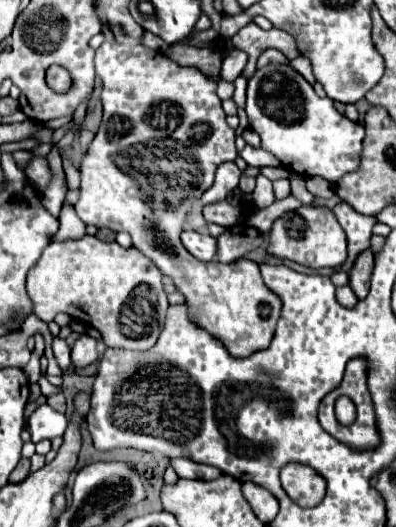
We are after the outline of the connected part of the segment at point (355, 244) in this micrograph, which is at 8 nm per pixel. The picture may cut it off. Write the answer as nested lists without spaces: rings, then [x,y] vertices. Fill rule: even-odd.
[[[339,203],[333,209],[333,215],[337,217],[339,225],[343,227],[343,231],[347,235],[349,257],[343,263],[341,271],[349,273],[353,263],[355,263],[355,259],[357,259],[357,255],[371,247],[371,229],[373,229],[373,225],[377,221],[375,221],[375,217],[367,217],[367,215],[355,213],[355,209],[351,209],[351,205],[345,205],[345,203]]]

